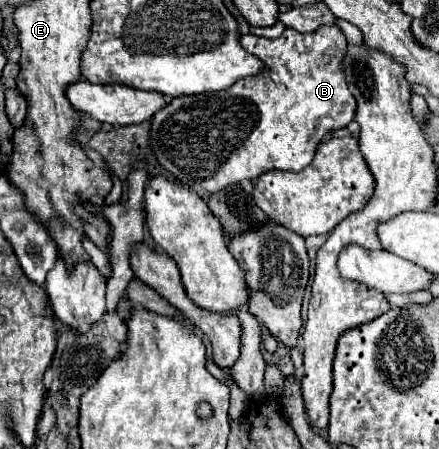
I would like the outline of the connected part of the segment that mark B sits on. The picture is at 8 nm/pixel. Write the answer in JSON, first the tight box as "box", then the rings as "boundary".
{"box":[151,26,357,192],"boundary":[[[321,26],[315,32],[297,34],[285,28],[279,38],[263,38],[255,34],[241,34],[241,46],[261,58],[263,70],[257,76],[241,78],[227,90],[213,94],[193,94],[173,98],[163,106],[151,124],[151,148],[157,162],[175,176],[183,186],[199,192],[217,192],[225,186],[239,184],[241,180],[257,180],[269,170],[299,172],[311,164],[315,146],[329,130],[345,128],[357,110],[357,102],[347,88],[341,70],[341,58],[347,50],[345,34],[339,26]]]}

